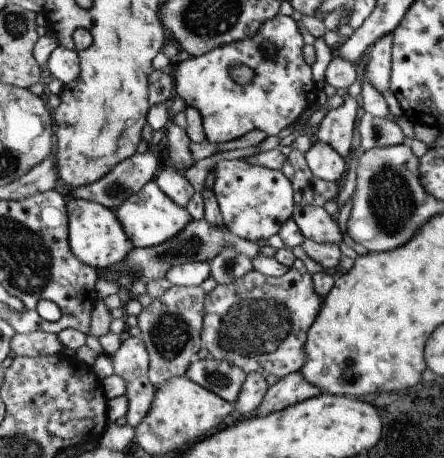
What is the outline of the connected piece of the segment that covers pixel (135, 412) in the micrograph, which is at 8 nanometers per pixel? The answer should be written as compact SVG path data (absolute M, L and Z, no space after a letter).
M140 335L130 337L113 355L113 362L114 373L121 375L127 385L129 410L126 423L136 427L149 414L157 390L149 376L149 349Z

